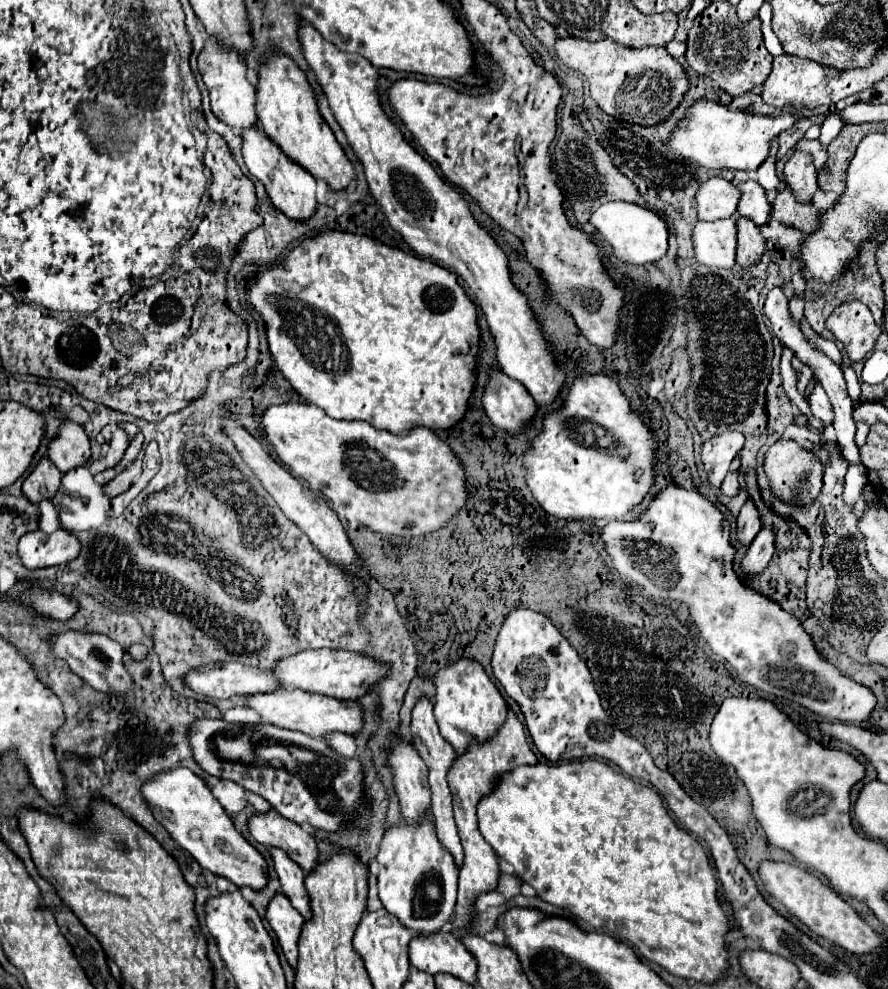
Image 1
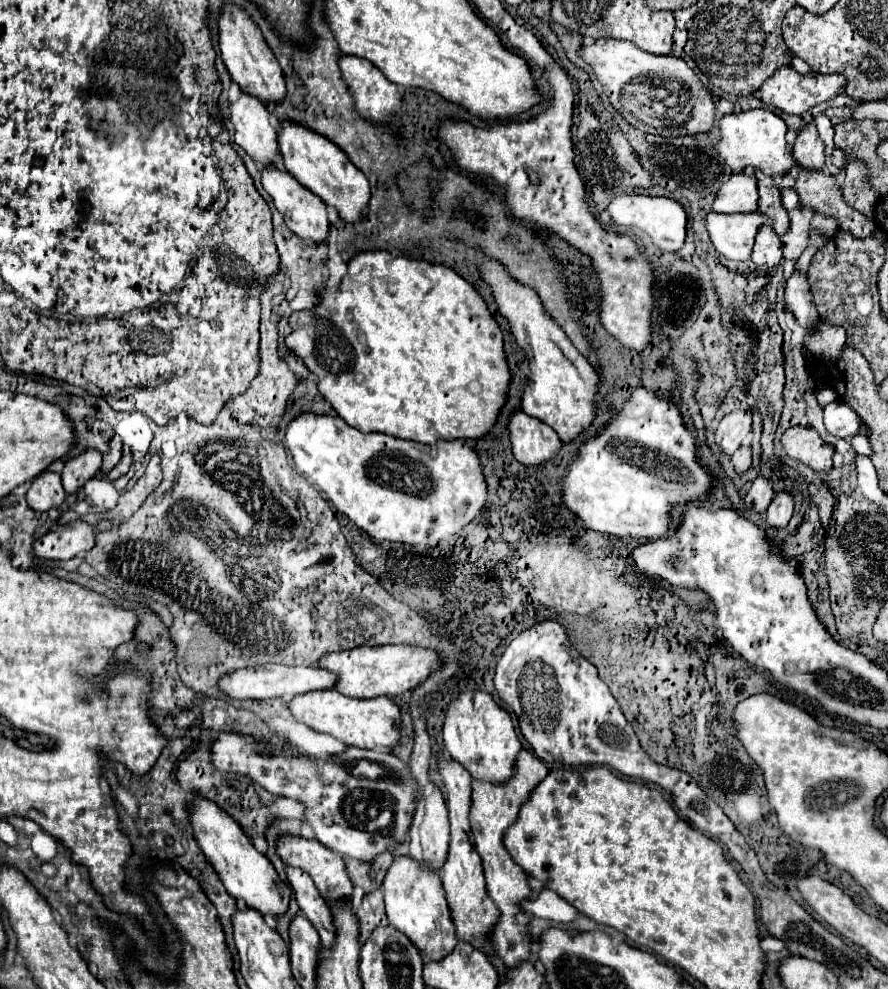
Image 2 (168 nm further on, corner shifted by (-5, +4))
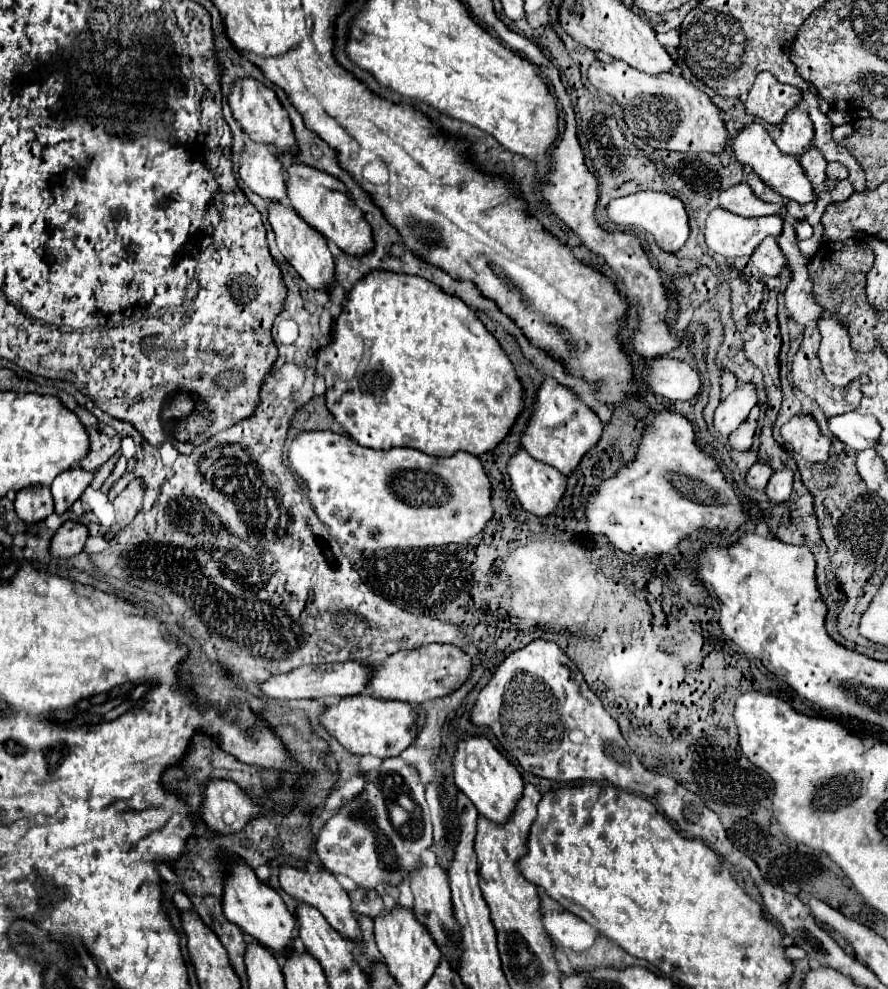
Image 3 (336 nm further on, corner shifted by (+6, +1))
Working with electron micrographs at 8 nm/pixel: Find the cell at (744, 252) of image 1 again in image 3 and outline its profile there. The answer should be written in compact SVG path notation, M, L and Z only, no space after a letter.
M765 237L757 249L751 255L751 263L769 277L777 277L781 273L781 269L785 267L785 257L781 255L781 249L777 247L777 239L775 237Z

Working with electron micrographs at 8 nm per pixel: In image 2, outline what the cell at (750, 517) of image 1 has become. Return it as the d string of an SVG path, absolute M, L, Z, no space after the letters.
M758 476L752 484L752 488L746 492L746 506L752 506L756 512L764 512L768 508L768 504L774 498L774 486L766 476Z

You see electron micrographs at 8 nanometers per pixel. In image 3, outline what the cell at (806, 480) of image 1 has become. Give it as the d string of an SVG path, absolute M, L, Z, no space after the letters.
M795 415L789 423L781 427L781 437L805 461L825 463L829 459L831 441L825 435L821 435L811 415Z

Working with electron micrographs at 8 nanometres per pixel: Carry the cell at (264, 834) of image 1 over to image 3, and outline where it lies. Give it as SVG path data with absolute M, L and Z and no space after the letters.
M283 865L279 871L279 883L285 889L285 893L289 893L291 897L305 901L313 907L317 907L321 911L321 915L327 919L327 923L343 933L347 939L357 939L357 921L353 919L353 909L351 909L351 901L347 891L341 887L341 883L337 881L337 877L327 871L327 869L317 869L315 873L307 873L299 867L291 867L291 865Z

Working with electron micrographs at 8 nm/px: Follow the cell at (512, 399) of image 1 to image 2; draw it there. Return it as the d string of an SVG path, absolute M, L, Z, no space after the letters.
M516 410L510 416L508 430L514 458L526 468L544 466L560 452L562 442L558 434L544 422L524 414L522 410Z

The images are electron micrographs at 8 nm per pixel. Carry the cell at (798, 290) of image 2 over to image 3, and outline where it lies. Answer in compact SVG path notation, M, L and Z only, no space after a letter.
M819 225L819 227L815 227L815 233L813 233L811 239L807 239L807 241L797 239L797 247L799 247L799 251L801 251L803 255L813 257L813 255L817 253L817 247L821 247L821 239L823 239L823 227Z

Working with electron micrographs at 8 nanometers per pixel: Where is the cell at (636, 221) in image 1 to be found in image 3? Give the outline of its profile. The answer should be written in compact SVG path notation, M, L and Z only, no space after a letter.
M643 191L643 193L633 193L627 197L613 199L607 205L607 215L619 227L641 227L641 229L645 229L647 233L651 233L655 237L657 245L667 253L679 251L689 237L689 219L687 219L685 207L677 197L667 195L667 193Z

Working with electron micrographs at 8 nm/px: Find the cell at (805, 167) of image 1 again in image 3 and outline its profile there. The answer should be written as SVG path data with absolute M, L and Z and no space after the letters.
M797 107L789 111L781 125L781 135L777 137L777 147L785 155L799 157L811 149L813 141L813 125L807 115L803 115Z

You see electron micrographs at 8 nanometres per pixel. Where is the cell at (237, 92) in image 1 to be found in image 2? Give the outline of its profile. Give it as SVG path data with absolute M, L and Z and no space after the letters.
M240 94L238 102L230 106L232 124L236 128L234 142L254 160L258 168L276 166L278 128L270 122L270 112L260 100Z

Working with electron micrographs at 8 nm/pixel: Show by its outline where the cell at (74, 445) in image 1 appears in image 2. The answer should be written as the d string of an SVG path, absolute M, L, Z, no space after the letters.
M88 448L84 454L70 458L62 470L62 486L66 494L76 494L90 478L100 472L102 454L94 448Z

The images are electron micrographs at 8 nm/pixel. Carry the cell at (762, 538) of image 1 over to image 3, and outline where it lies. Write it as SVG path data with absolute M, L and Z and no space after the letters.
M777 471L771 475L767 487L765 487L765 493L769 497L771 503L775 505L781 505L789 499L789 493L791 493L791 485L793 485L793 473L791 471Z

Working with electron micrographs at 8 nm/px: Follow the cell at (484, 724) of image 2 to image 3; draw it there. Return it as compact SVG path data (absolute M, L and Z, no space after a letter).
M471 735L459 741L451 765L457 787L475 803L477 811L495 823L505 823L505 819L513 813L517 799L521 799L523 779L517 767L507 761L507 757L503 757L487 737L481 735Z

